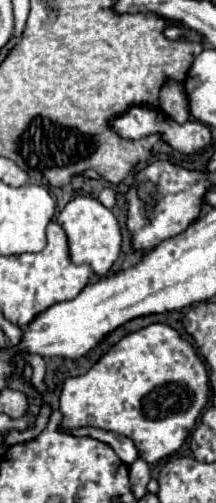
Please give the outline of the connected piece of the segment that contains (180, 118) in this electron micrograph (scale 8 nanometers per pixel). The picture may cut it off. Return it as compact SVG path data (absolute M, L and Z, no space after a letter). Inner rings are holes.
M166 80L160 90L160 108L178 124L184 124L190 118L188 98L184 92L184 84L176 80Z

